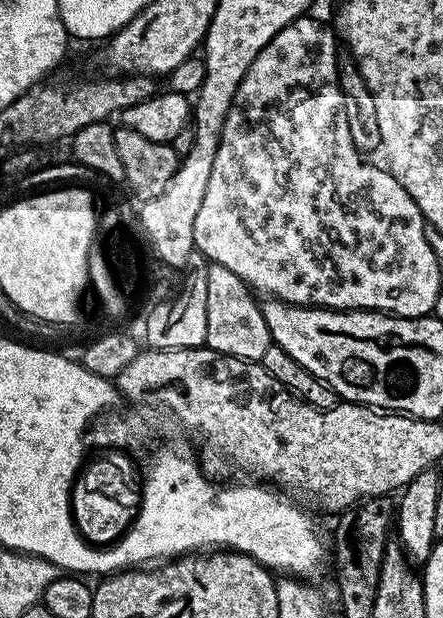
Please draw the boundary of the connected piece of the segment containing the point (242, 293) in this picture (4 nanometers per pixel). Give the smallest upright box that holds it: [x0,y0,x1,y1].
[204,263,271,362]

